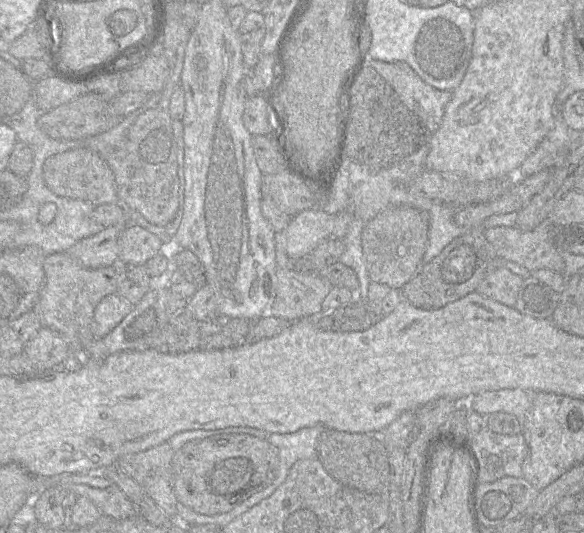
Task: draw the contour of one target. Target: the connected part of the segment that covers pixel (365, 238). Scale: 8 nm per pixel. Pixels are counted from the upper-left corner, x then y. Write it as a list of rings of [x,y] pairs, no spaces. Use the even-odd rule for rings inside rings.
[[[393,205],[367,222],[362,230],[362,250],[372,282],[402,290],[422,266],[428,244],[428,212],[409,205]]]

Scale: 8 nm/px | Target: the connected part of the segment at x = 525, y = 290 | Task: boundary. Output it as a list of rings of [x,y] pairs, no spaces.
[[[537,278],[524,279],[514,308],[537,319],[550,319],[560,300],[560,294]]]

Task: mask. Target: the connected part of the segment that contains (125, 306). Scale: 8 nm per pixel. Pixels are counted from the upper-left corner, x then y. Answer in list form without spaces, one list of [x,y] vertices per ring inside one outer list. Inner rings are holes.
[[[118,294],[104,297],[95,309],[92,320],[92,335],[103,338],[110,333],[134,308]]]

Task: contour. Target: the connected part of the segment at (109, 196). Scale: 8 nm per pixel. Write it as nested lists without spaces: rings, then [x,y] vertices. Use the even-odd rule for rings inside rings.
[[[78,148],[47,158],[43,165],[47,187],[57,196],[83,200],[93,205],[119,203],[114,174],[98,153],[89,148]]]

